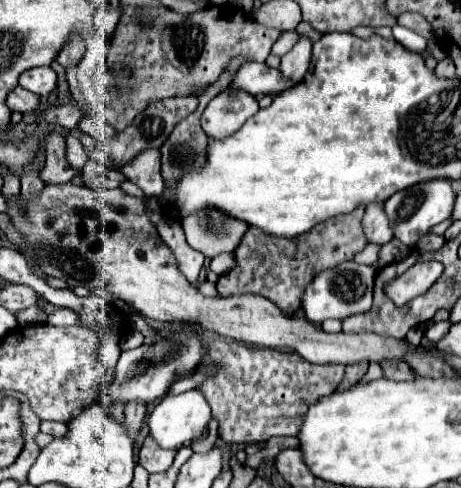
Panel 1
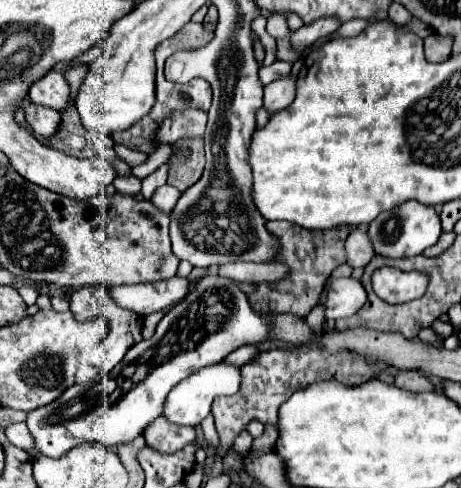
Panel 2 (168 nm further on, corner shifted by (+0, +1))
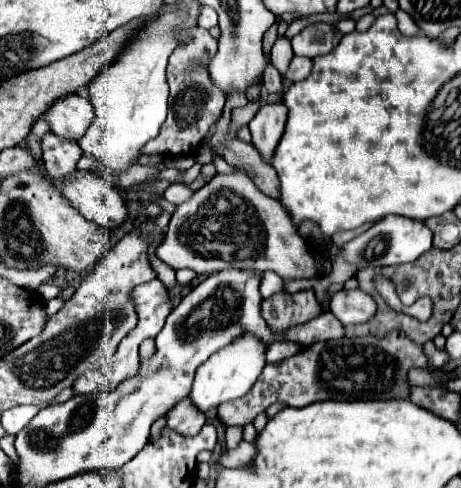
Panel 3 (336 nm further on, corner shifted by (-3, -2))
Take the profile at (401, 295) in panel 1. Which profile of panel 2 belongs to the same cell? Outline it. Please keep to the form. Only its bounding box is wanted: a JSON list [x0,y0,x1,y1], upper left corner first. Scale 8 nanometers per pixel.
[372,268,428,304]

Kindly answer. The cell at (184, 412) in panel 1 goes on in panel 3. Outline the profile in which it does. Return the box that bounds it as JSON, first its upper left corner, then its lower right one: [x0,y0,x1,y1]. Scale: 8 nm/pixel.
[187,335,267,413]

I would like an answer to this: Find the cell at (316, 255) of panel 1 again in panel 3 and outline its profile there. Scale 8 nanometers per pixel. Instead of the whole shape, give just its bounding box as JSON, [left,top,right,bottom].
[261,289,321,331]

